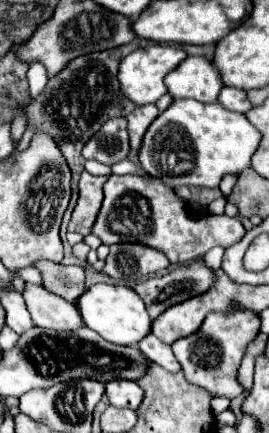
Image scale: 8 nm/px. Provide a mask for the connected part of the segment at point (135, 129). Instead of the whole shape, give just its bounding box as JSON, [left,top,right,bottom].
[125,104,159,163]

